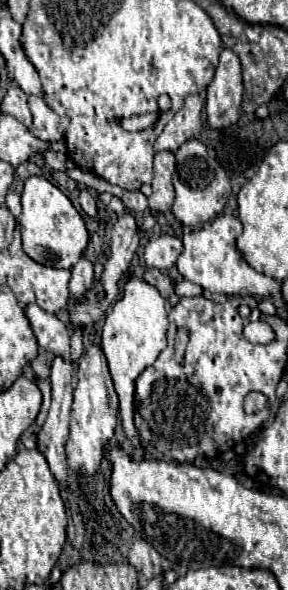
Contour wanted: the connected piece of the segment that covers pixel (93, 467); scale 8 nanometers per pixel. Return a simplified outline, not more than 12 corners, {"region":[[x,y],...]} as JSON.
{"region":[[106,356],[78,362],[66,464],[94,476],[114,436],[118,396]]}

